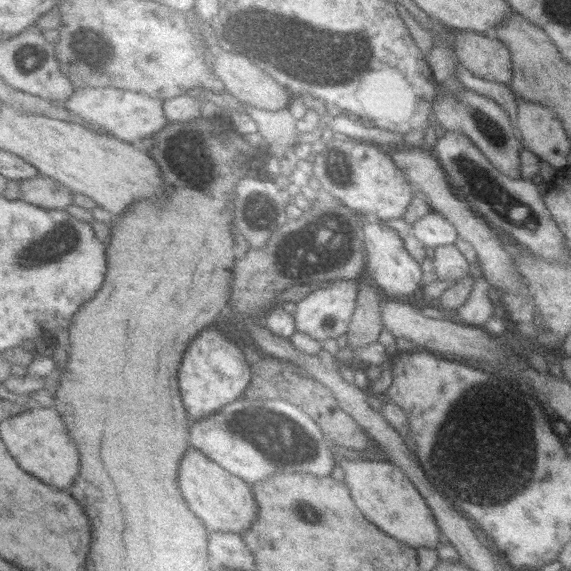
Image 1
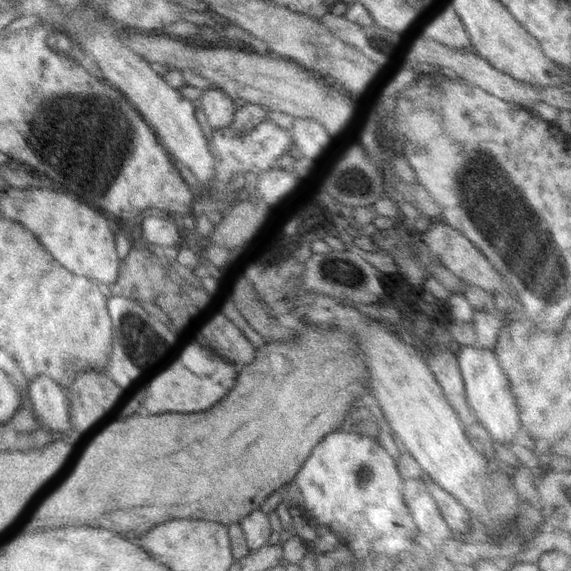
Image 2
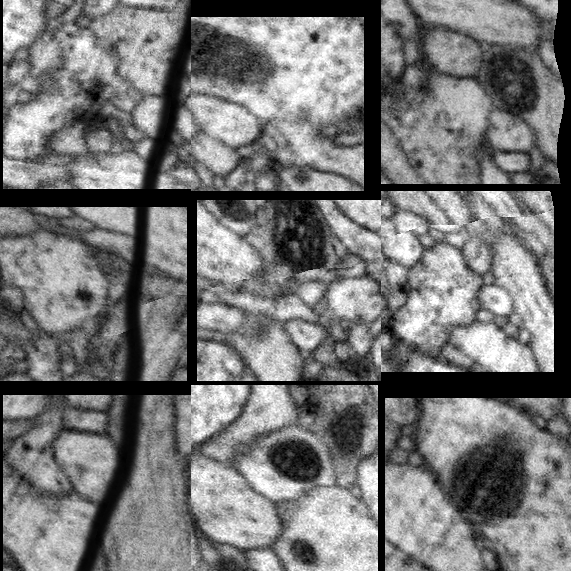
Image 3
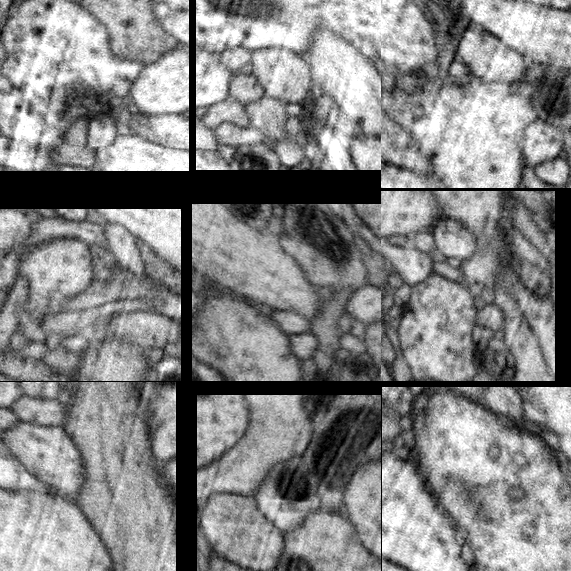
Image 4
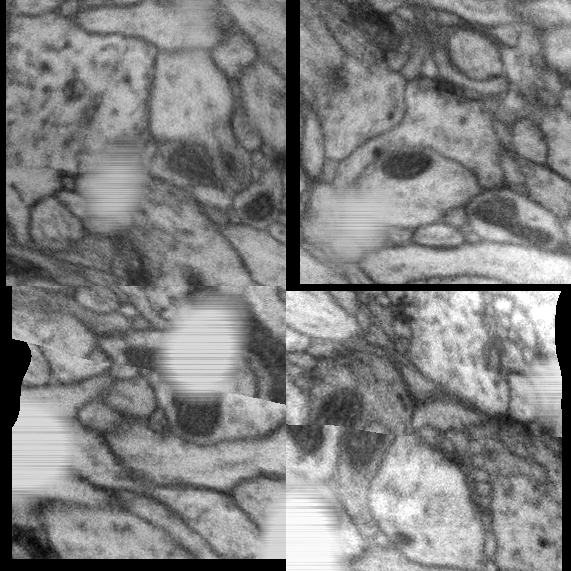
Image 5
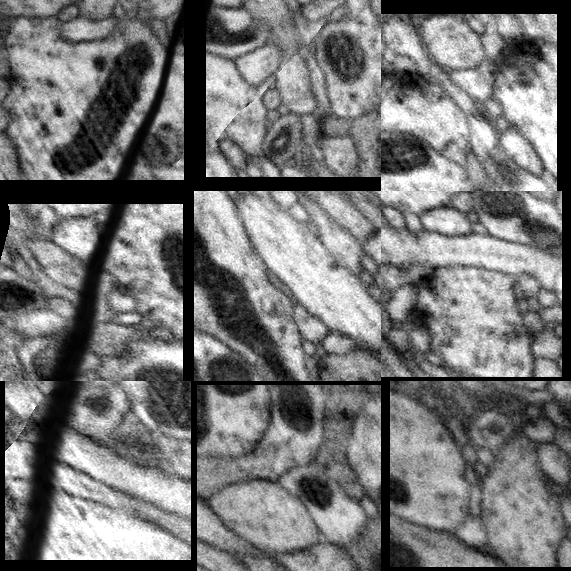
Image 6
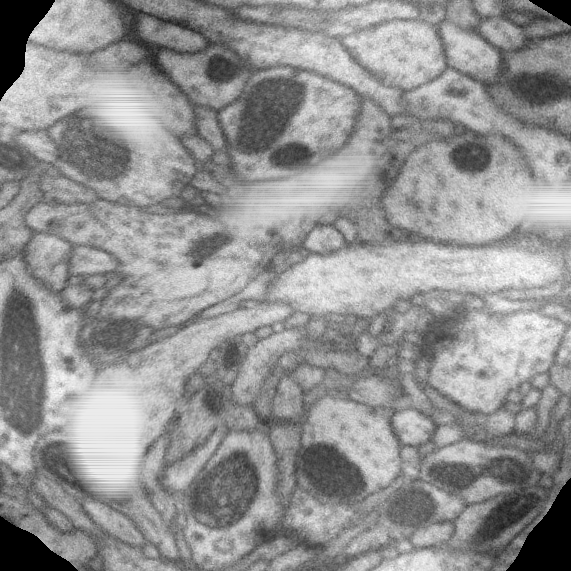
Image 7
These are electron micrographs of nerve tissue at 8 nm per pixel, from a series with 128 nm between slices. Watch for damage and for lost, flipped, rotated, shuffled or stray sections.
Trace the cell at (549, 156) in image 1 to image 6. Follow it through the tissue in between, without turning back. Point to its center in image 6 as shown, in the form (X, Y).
(518, 148)

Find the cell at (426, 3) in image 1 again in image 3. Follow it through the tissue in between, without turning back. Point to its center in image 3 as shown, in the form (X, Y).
(492, 21)

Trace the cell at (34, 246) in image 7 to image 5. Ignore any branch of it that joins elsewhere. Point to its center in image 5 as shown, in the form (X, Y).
(55, 226)

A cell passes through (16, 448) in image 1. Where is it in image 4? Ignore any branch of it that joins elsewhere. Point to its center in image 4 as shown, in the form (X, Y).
(51, 453)

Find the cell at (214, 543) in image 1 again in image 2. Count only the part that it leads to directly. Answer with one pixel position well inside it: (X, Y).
(50, 403)

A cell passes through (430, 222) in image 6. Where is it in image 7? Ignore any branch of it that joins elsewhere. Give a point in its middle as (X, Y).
(413, 427)

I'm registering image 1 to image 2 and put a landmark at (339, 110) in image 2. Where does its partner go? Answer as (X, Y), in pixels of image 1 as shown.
(457, 204)

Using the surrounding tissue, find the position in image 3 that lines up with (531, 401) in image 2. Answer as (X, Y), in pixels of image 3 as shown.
(147, 82)

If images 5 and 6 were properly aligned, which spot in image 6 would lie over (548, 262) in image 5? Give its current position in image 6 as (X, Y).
(546, 260)

